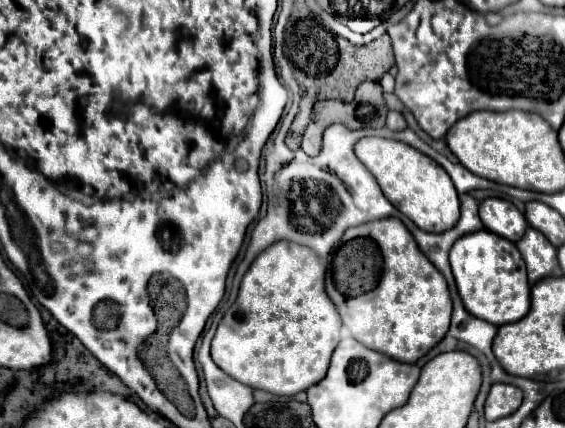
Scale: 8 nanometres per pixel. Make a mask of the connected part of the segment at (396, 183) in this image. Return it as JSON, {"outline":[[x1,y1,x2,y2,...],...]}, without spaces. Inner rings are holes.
{"outline":[[361,138,355,144,355,154,375,176,385,198,421,230,439,234,457,224,459,194,449,174,445,174,445,170,441,170,441,166,429,156,413,150,411,146,405,146,403,142,385,138]]}

